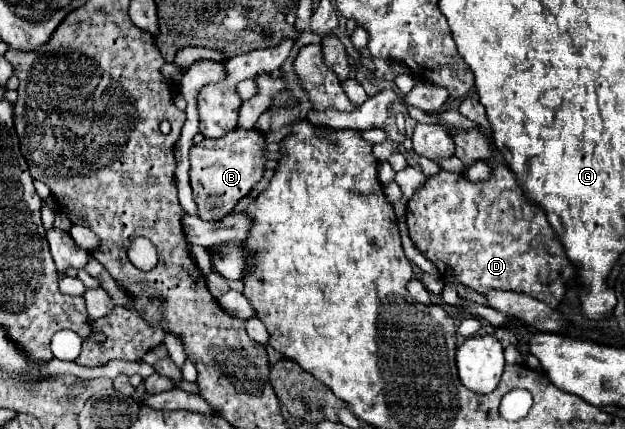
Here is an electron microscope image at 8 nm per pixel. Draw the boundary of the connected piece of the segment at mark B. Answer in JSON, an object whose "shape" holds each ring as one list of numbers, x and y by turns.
{"shape":[[235,128,221,138,203,138,191,148,189,180,193,200,201,220,219,222,233,212,237,202,247,196,265,172,265,134,257,128]]}

